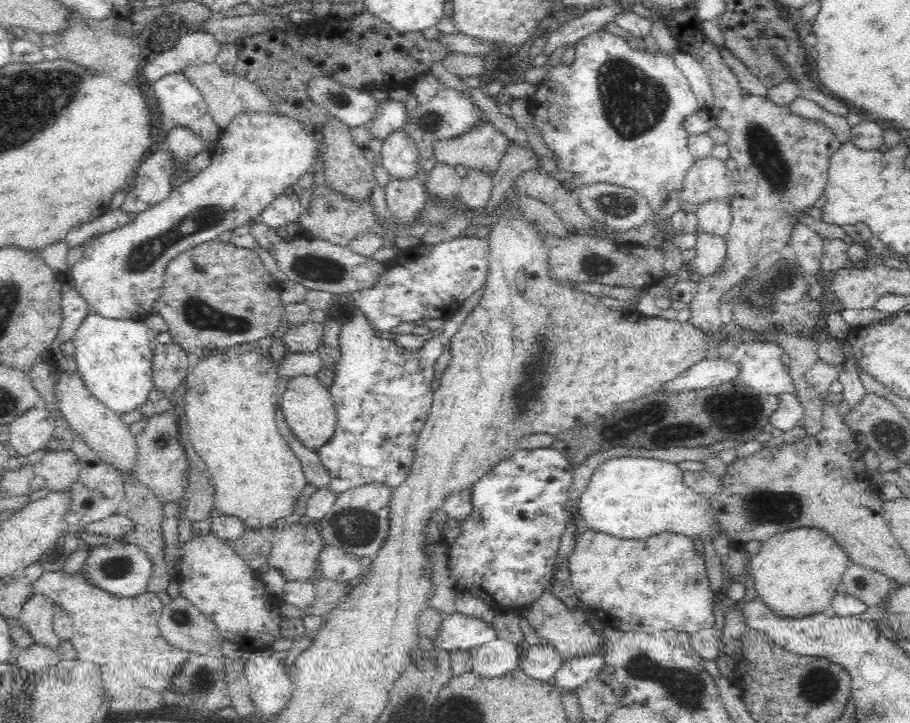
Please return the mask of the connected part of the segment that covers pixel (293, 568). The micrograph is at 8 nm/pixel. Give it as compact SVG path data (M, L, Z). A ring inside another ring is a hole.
M293 522L289 528L270 532L272 550L269 566L281 570L286 580L313 580L317 577L318 554L326 545L317 523Z

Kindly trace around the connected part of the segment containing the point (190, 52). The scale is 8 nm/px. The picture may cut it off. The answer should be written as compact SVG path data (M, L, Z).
M196 30L187 32L179 38L174 47L166 48L145 60L144 76L148 82L154 83L166 74L180 73L188 67L214 63L221 45L210 33Z

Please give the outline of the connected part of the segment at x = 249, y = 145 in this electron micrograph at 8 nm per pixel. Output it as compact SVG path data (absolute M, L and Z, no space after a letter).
M253 112L235 116L231 120L231 123L222 129L218 138L218 143L213 151L211 151L211 163L206 168L194 173L190 180L182 180L182 182L176 183L174 191L170 194L170 196L168 196L168 198L166 198L166 200L162 200L157 206L151 207L149 210L137 214L137 216L123 228L114 230L113 232L108 232L107 234L102 234L86 244L83 256L70 269L72 278L74 278L76 290L89 304L89 308L92 308L94 312L97 312L104 318L145 321L148 316L155 312L154 308L156 301L160 298L161 292L163 291L165 269L168 267L168 264L176 258L176 256L179 256L181 252L194 248L200 243L217 239L223 231L237 229L242 227L244 224L247 224L251 219L258 217L262 213L262 210L264 210L264 208L266 208L266 206L268 206L268 204L270 204L276 196L283 194L286 188L296 183L296 180L310 169L310 164L312 164L314 154L316 154L314 135L312 135L312 133L308 133L308 131L306 131L306 127L304 127L300 121L289 117L288 115Z

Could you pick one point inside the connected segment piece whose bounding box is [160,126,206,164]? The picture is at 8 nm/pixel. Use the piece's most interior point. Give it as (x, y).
(184, 143)

